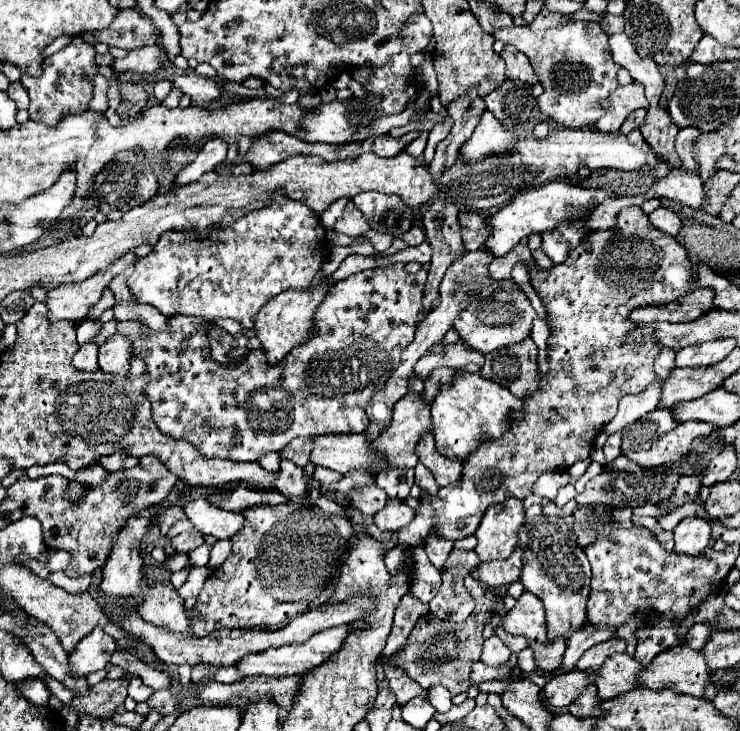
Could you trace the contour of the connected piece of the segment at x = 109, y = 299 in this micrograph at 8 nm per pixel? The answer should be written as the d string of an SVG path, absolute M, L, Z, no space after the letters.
M105 289L105 295L101 297L101 303L97 303L97 307L93 307L93 315L89 319L99 319L99 315L105 311L105 309L111 309L115 305L115 299L113 299L113 293L111 289Z

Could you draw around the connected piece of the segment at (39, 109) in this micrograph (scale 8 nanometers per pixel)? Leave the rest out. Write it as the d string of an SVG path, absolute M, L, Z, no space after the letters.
M75 37L59 53L45 57L43 75L39 75L39 77L23 75L21 77L23 87L27 87L27 91L29 91L29 99L31 99L29 115L31 115L33 121L47 123L47 125L57 125L63 111L81 113L81 111L87 109L87 105L93 97L91 77L97 73L97 65L95 65L93 57L95 57L93 45L87 45L81 37Z

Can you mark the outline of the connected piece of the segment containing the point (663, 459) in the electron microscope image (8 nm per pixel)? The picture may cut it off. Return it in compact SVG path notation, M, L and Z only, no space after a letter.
M685 421L679 423L673 431L663 433L649 451L623 451L628 459L643 465L643 467L657 467L657 465L665 465L671 461L681 459L681 455L685 455L685 451L689 451L689 443L697 437L697 435L707 435L709 431L713 431L713 425L709 423L701 423L701 421Z

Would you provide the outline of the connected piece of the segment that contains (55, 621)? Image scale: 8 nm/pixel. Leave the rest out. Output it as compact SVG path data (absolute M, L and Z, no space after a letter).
M17 565L17 567L5 567L5 571L1 571L1 587L5 587L5 591L9 591L21 603L21 607L25 607L27 615L31 615L39 623L51 627L67 653L73 653L73 649L77 647L77 643L85 635L89 635L93 631L93 627L97 627L97 625L100 625L108 635L115 637L119 648L126 650L133 649L132 641L129 641L123 635L123 629L119 625L115 625L113 621L109 621L109 617L103 613L101 605L93 599L91 593L71 595L65 589L55 587L55 585L51 585L45 579L39 579L27 567L21 567L21 565Z

